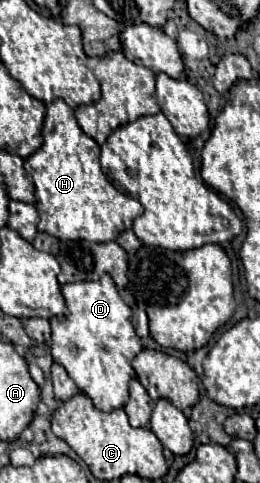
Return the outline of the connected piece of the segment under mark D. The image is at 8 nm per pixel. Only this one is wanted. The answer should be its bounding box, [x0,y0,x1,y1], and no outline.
[50,274,143,412]

